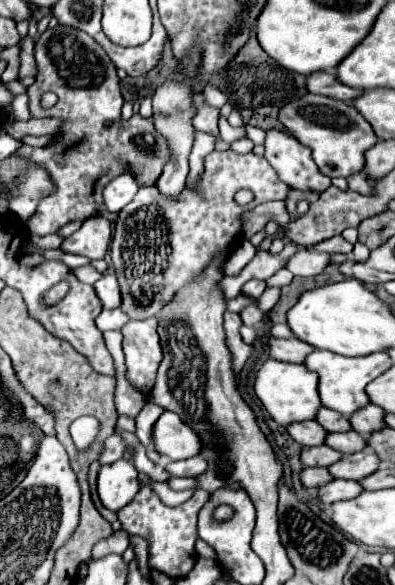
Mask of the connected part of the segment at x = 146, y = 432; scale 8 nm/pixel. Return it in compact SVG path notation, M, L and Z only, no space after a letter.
M148 402L148 404L142 408L142 412L138 414L138 418L136 418L136 436L138 436L138 440L142 442L144 448L154 448L152 430L154 430L156 420L158 420L164 412L166 412L166 410L164 410L164 408L158 408L158 404Z

